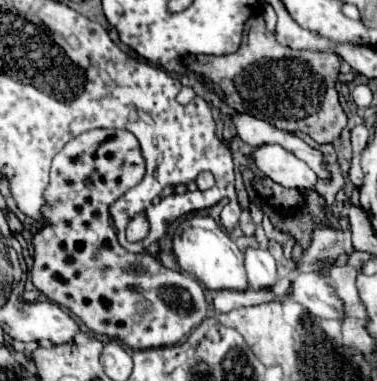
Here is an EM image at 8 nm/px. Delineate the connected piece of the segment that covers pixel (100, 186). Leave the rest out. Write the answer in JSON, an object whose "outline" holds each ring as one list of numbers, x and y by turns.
{"outline":[[100,128,76,136,52,162,50,186,46,190,48,206,42,210,48,226,34,236,34,286,48,296,48,300,68,308,96,334,120,340,132,350,174,346,206,318,204,292,192,276,164,268,150,254,130,254,118,244,116,232,110,226,110,204,134,188,144,174,146,162,140,152,140,142,132,132]]}

